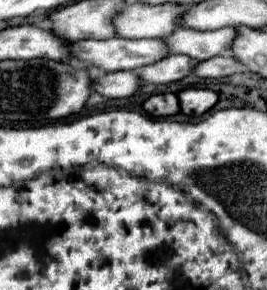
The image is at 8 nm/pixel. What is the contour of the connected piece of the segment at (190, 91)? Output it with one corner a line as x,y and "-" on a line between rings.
186,88
178,94
178,100
186,116
202,116
218,102
218,94
206,88

